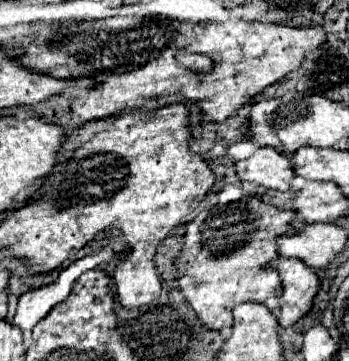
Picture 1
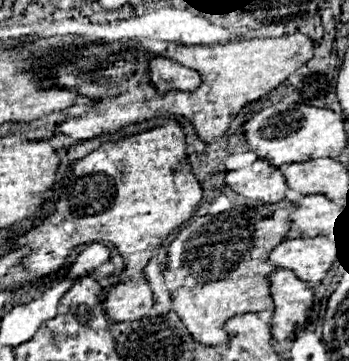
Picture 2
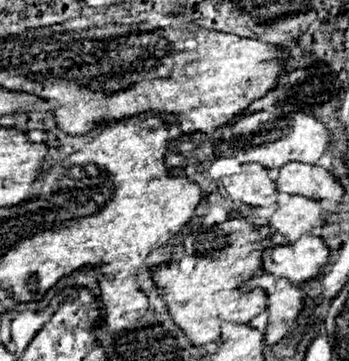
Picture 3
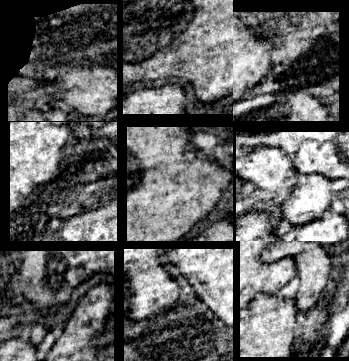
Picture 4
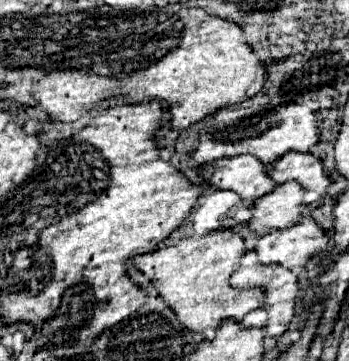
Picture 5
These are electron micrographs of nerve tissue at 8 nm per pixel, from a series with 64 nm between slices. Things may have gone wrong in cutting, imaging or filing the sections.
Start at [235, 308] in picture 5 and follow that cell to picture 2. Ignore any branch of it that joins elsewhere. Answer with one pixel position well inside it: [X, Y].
[242, 269]

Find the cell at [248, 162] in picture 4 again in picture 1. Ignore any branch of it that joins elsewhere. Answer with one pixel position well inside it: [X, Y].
[268, 167]

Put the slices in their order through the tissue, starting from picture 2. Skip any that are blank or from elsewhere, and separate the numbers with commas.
2, 1, 3, 4, 5

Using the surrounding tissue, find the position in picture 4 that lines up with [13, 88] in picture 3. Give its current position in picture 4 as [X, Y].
[38, 72]

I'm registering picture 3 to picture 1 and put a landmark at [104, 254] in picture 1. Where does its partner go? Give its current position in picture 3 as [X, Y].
[95, 268]

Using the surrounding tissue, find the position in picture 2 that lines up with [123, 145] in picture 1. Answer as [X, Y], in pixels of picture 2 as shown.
[107, 164]

